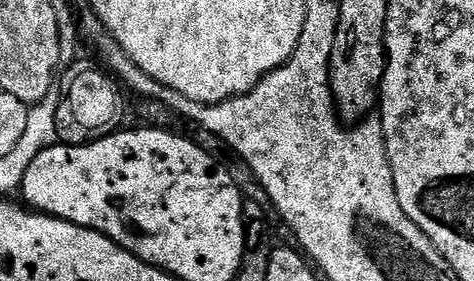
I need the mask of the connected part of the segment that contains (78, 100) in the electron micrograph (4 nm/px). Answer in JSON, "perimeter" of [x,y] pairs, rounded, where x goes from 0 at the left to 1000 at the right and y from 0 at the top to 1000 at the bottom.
{"perimeter":[[[158,221],[139,246],[141,313],[137,310],[131,331],[118,413],[122,509],[152,520],[192,512],[198,498],[236,484],[262,452],[257,342],[262,331],[253,302],[207,224],[200,228]]]}

